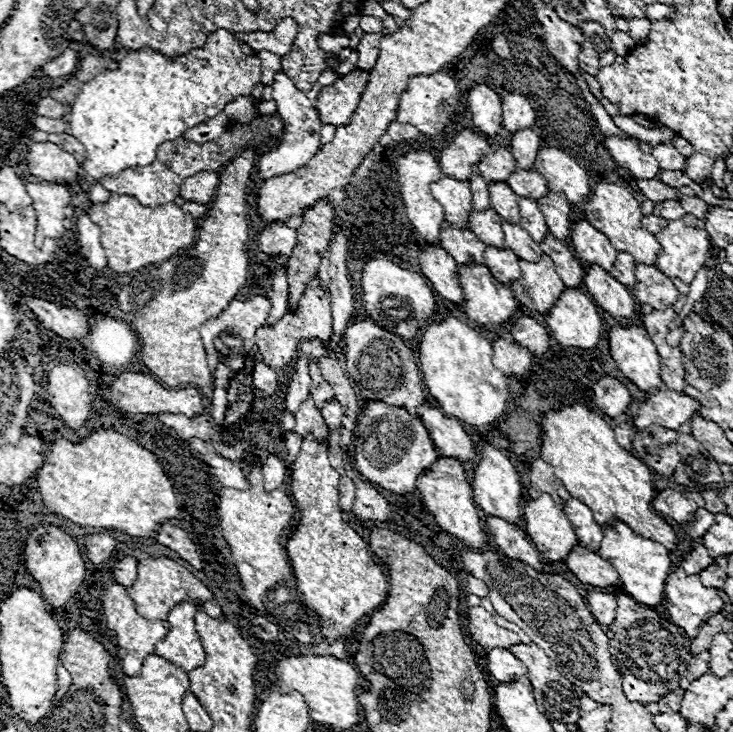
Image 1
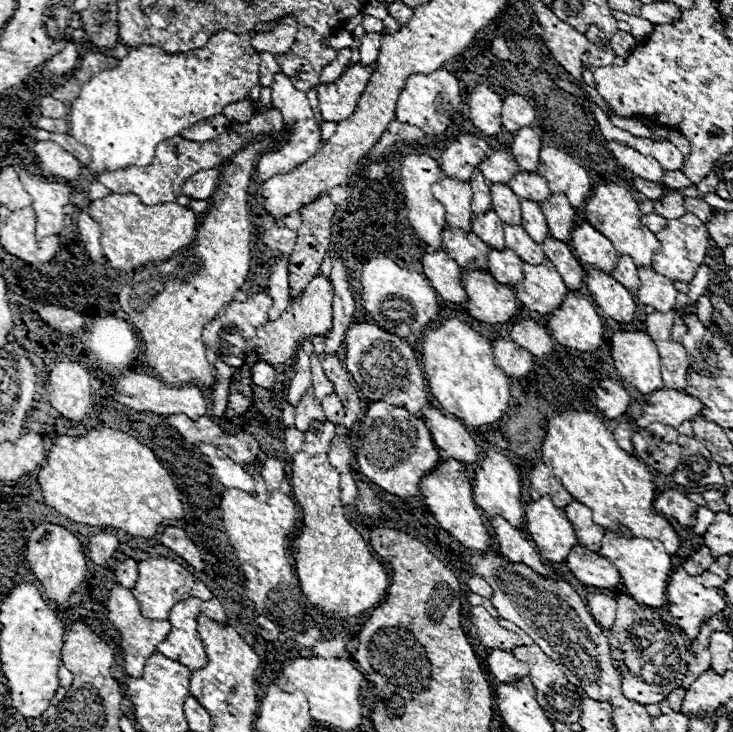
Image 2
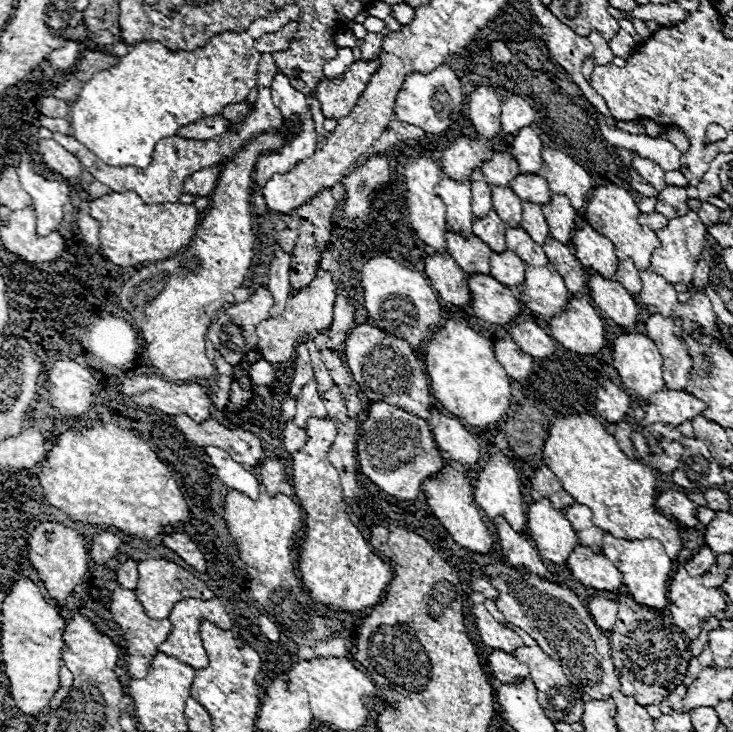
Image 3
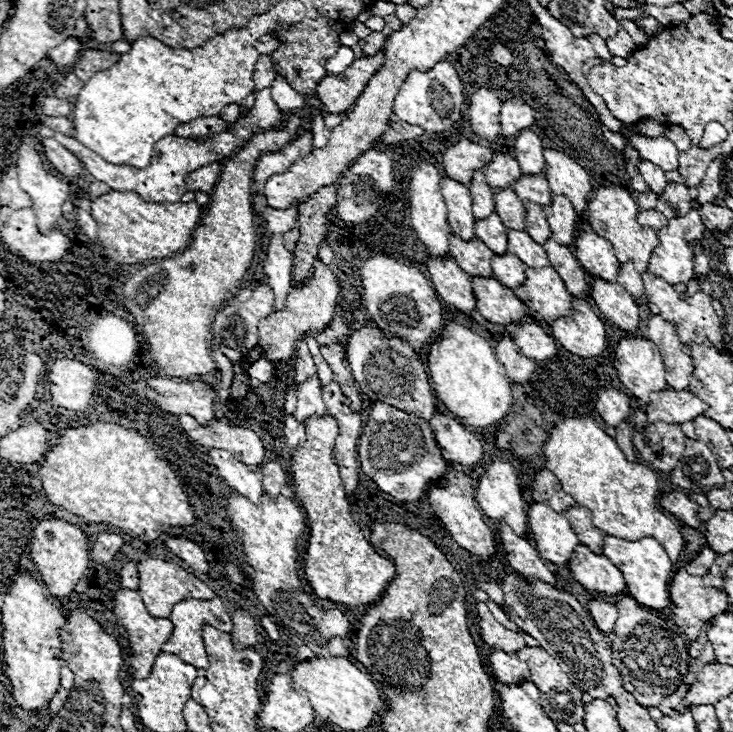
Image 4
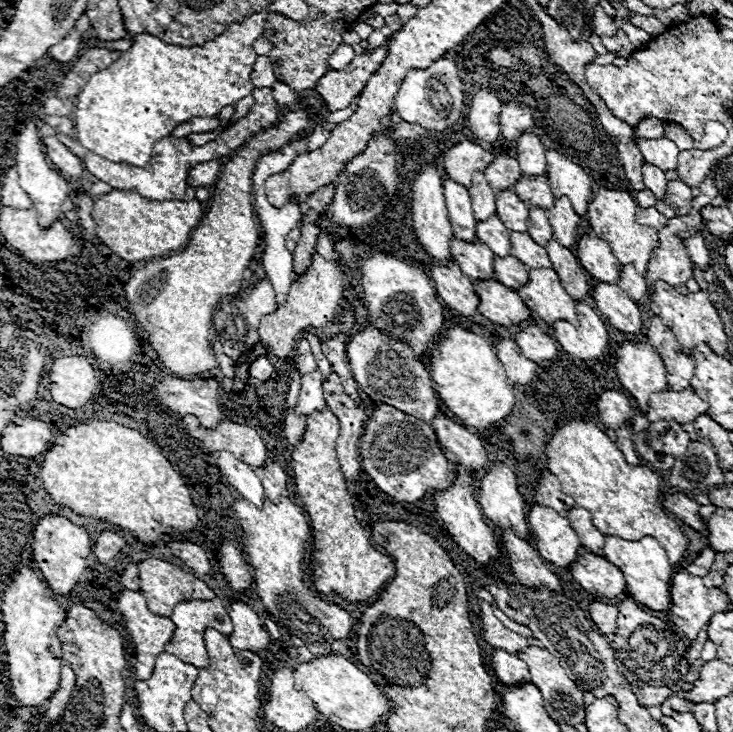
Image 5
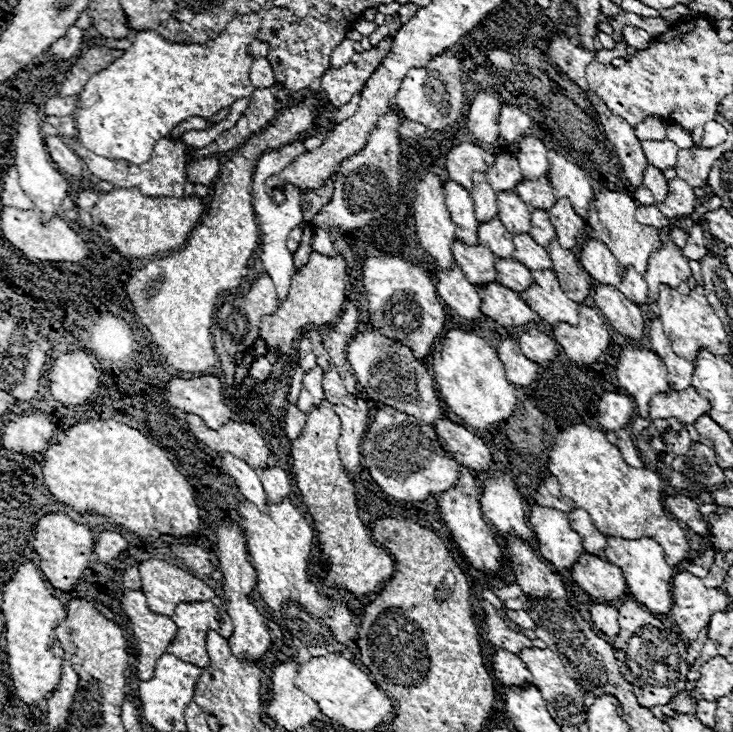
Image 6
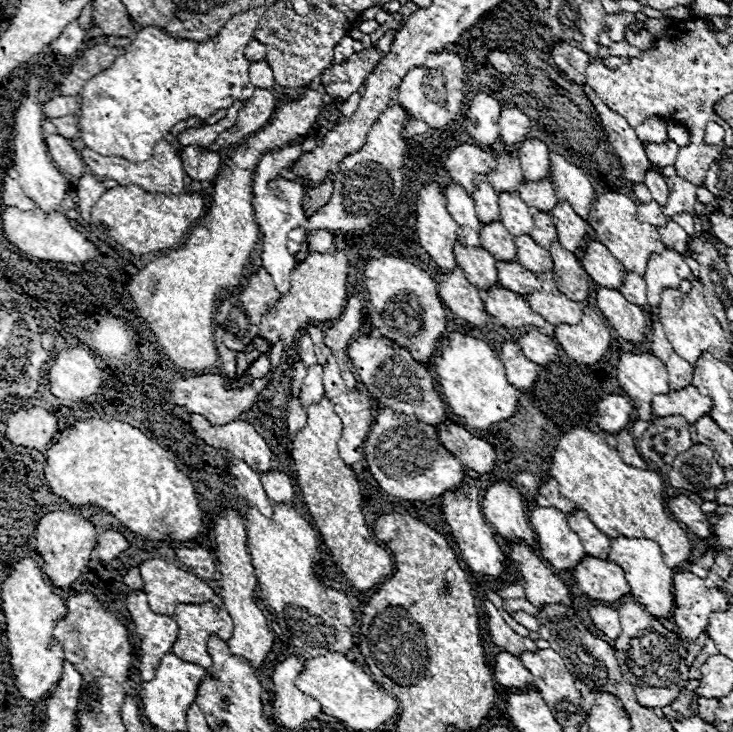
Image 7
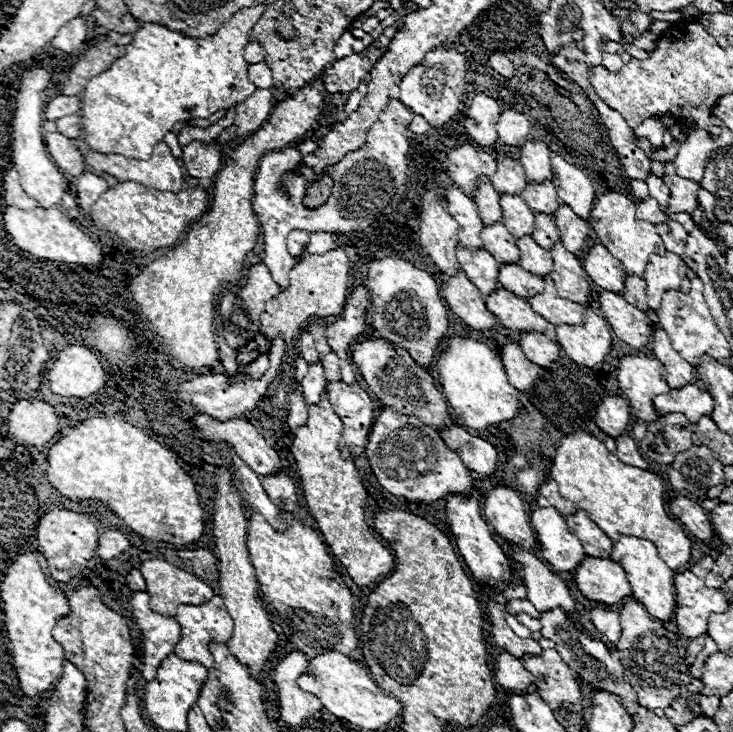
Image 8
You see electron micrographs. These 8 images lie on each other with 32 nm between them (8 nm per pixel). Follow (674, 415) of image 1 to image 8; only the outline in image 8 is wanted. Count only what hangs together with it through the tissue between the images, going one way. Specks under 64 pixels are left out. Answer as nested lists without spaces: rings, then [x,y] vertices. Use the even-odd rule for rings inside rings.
[[[686,384],[684,388],[670,390],[668,394],[658,394],[654,398],[654,410],[660,416],[666,414],[684,414],[692,424],[696,424],[698,418],[710,414],[714,408],[714,400],[710,394],[700,394],[698,384]]]

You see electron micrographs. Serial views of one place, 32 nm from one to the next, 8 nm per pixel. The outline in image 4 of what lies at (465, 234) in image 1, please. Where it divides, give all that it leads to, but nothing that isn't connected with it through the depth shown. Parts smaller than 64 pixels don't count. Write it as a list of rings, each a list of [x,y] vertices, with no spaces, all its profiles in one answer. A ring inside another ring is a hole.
[[[450,234],[448,252],[468,276],[492,276],[490,262],[494,252],[478,238],[472,238],[470,242],[466,242],[460,236]]]

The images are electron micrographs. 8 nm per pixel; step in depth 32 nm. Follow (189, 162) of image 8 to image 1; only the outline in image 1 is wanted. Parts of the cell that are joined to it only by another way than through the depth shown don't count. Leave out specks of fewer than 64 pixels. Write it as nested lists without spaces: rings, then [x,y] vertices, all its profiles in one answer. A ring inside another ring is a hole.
[[[198,172],[196,176],[190,176],[184,180],[184,184],[180,186],[180,196],[186,202],[210,204],[218,184],[220,184],[218,172]]]

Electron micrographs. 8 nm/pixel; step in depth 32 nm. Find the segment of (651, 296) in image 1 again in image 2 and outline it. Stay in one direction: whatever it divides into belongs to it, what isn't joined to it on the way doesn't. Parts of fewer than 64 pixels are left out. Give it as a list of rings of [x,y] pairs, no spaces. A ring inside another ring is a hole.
[[[650,266],[638,268],[638,280],[640,280],[640,288],[634,292],[634,296],[642,304],[650,304],[660,312],[668,312],[674,306],[678,292],[676,292],[672,280],[658,274]]]

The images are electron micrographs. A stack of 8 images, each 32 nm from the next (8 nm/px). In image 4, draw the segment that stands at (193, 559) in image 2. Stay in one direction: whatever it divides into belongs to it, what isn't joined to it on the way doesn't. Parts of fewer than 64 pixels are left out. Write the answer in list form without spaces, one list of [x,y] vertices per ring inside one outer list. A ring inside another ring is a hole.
[[[168,536],[164,540],[164,544],[176,554],[180,556],[188,566],[192,566],[196,572],[200,574],[206,574],[208,572],[208,562],[206,562],[206,556],[204,552],[188,538],[184,536]]]

